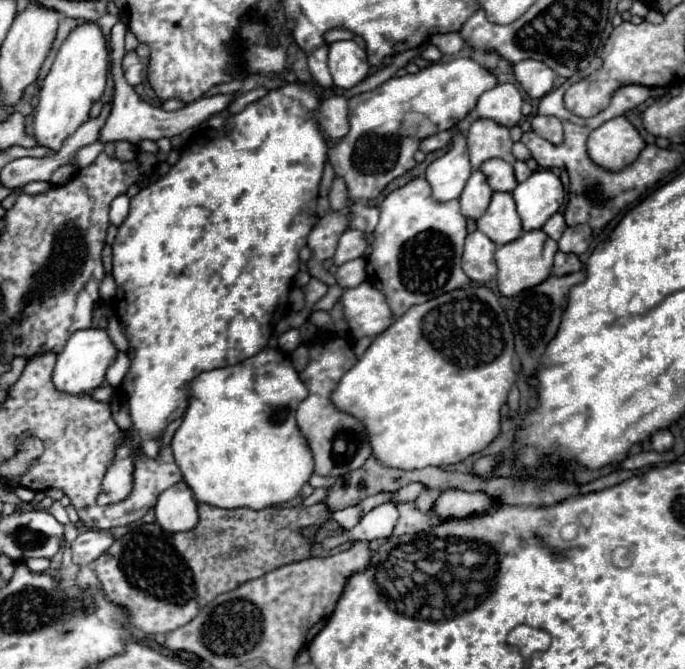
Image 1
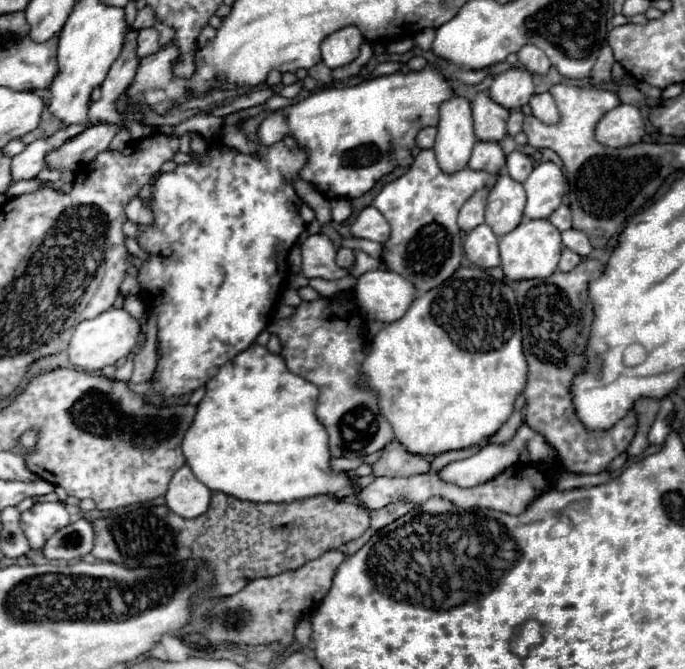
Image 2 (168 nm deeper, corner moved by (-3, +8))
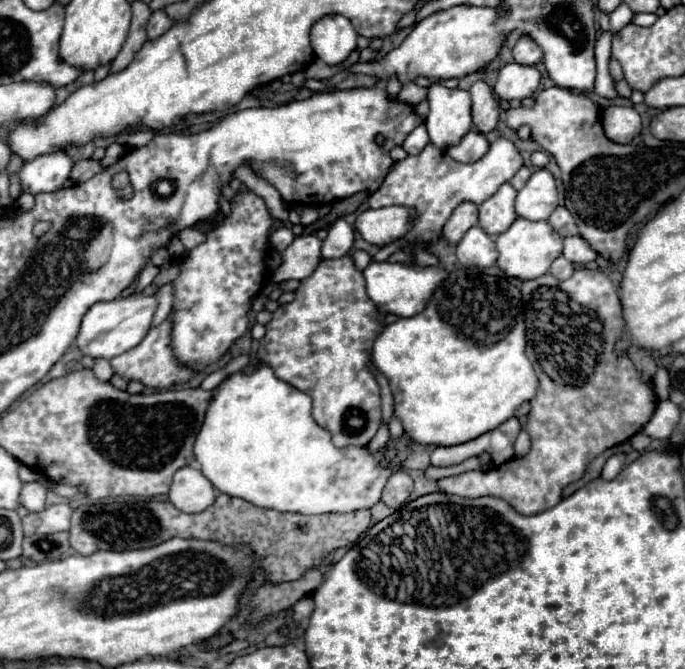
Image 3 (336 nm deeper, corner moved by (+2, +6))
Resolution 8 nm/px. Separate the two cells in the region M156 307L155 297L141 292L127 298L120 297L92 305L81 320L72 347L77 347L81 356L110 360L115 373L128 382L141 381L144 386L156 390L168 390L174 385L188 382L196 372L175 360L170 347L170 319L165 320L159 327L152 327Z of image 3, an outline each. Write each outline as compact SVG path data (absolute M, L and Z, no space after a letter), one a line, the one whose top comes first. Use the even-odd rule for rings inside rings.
M141 292L129 295L127 298L115 298L92 305L81 320L73 349L77 347L81 356L89 356L94 359L113 359L126 351L130 351L141 343L152 329L152 319L157 307L154 296L146 296Z
M165 320L159 327L152 327L143 338L141 343L130 351L126 351L118 357L110 359L115 373L122 376L126 381L137 380L143 382L144 386L156 388L156 390L172 389L172 386L183 384L193 378L195 371L180 365L170 347L171 321Z

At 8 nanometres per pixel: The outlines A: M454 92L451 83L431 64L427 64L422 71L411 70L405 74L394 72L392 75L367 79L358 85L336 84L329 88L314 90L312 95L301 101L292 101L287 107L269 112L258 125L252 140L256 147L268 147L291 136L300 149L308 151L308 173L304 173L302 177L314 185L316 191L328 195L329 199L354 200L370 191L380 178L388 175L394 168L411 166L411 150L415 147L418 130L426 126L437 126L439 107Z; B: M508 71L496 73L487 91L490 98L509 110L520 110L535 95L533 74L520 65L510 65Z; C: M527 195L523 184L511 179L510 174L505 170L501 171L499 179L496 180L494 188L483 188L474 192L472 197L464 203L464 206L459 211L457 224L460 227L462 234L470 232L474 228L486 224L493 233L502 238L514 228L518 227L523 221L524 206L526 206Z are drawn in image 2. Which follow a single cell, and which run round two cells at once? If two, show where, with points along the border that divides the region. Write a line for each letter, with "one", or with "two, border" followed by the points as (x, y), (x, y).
A: one
B: one
C: two, border (489, 188), (484, 207), (485, 223)

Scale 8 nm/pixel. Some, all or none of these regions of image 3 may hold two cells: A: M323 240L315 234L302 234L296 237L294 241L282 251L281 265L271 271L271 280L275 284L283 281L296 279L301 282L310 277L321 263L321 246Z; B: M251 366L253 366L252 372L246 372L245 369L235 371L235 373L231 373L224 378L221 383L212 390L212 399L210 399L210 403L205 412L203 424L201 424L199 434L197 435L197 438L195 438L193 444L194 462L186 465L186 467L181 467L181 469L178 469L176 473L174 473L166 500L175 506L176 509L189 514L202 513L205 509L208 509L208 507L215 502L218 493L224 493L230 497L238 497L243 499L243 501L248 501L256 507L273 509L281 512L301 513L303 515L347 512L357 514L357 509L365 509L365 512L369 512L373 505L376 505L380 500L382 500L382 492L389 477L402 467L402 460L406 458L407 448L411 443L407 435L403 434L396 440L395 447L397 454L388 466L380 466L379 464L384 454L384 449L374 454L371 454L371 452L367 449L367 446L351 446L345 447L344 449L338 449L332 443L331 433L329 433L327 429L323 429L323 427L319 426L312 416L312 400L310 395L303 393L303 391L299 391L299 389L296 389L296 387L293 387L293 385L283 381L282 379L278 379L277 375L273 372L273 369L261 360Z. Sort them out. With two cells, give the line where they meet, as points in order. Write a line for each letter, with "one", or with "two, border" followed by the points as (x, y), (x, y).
A: one
B: two, border (193, 462), (205, 477), (218, 492)

